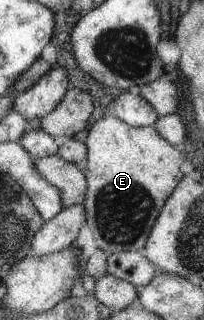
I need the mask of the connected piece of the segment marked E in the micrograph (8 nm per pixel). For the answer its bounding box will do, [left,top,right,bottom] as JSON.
[84,116,186,257]

